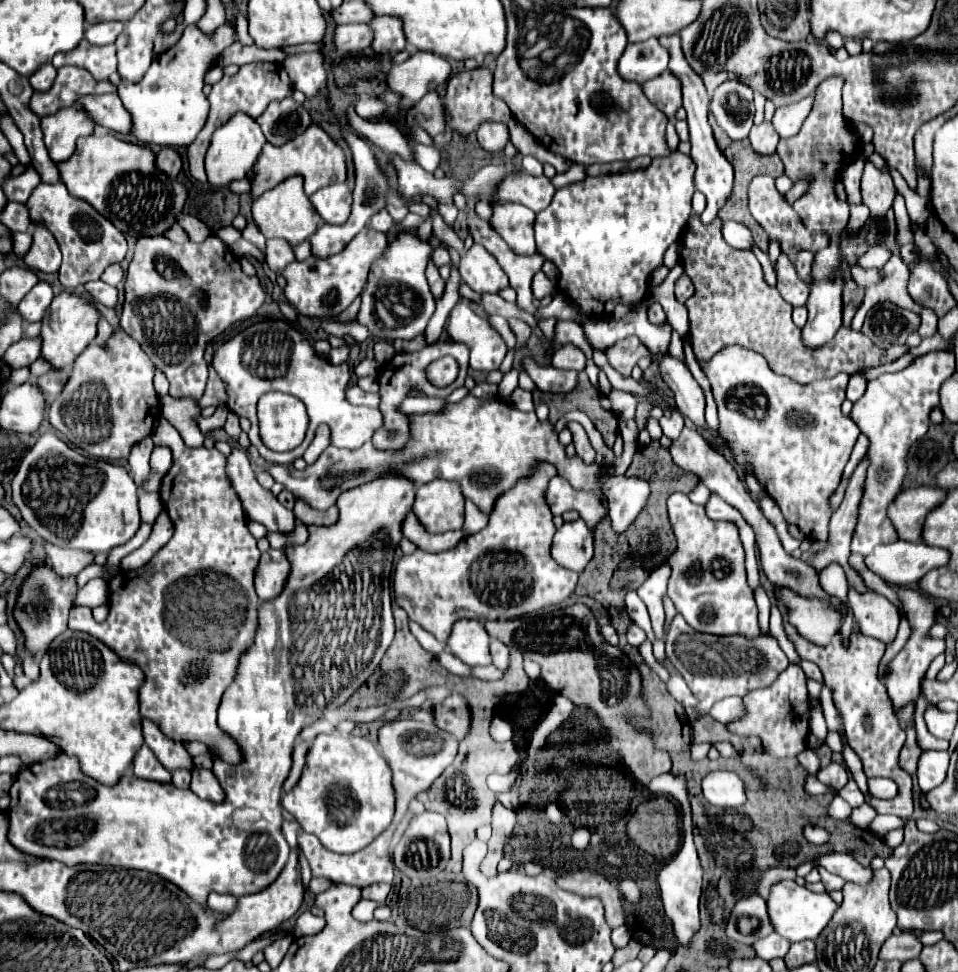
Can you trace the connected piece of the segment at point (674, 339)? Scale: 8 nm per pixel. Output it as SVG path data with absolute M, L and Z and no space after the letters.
M673 330L673 333L671 335L671 341L669 345L669 352L680 359L682 362L686 363L685 356L684 356L684 347L682 343L681 337L679 337L679 334Z

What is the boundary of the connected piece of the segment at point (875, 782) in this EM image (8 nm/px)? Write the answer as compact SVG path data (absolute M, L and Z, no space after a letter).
M879 777L879 779L869 779L869 791L871 791L871 795L877 797L877 799L893 799L893 797L897 797L897 793L899 793L895 781L883 779L883 777Z

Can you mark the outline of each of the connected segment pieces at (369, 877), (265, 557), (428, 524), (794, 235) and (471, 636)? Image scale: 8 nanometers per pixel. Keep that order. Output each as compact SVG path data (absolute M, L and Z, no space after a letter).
M393 825L381 833L371 845L367 845L365 849L357 851L357 853L351 853L351 855L339 855L339 853L331 853L327 851L317 837L311 839L311 843L303 843L303 845L309 845L305 853L309 865L311 865L311 873L313 877L325 877L329 879L331 883L345 883L345 885L355 885L359 889L367 887L367 885L373 885L373 883L391 883L393 881L393 861L391 861L391 855L389 855L389 845L391 845L391 839L393 839Z
M269 549L261 555L255 573L255 589L261 601L273 599L283 591L285 579L289 575L289 563L283 549Z
M431 481L415 491L413 513L429 533L445 533L463 525L463 495L453 481Z
M759 175L751 181L751 185L749 185L749 211L751 211L753 219L767 231L769 239L779 241L781 253L785 253L791 261L795 261L795 257L801 251L817 253L817 249L825 249L825 245L829 245L829 241L825 241L825 237L813 237L805 229L803 221L797 217L797 211L785 201L785 195L781 195L775 189L775 181L769 175Z
M459 619L447 639L449 651L467 665L491 665L489 635L479 621Z

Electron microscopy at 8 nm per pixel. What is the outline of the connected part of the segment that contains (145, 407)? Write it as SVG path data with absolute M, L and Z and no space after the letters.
M113 329L105 347L91 343L73 363L69 379L49 407L49 423L75 447L99 459L127 459L131 447L151 433L159 399L153 389L155 365L123 329Z

